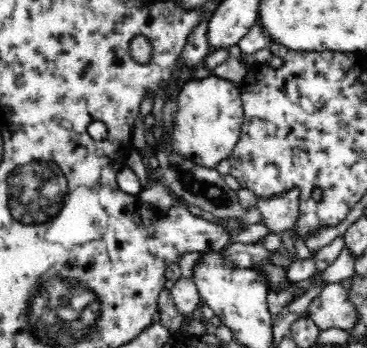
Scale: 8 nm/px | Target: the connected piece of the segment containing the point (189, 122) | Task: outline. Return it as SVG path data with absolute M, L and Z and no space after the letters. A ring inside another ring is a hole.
M211 74L200 79L186 81L176 97L174 125L169 129L170 142L174 150L195 164L215 168L223 159L229 158L239 140L244 114L241 89L238 83Z

